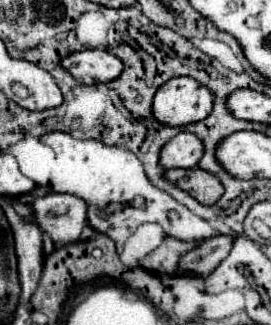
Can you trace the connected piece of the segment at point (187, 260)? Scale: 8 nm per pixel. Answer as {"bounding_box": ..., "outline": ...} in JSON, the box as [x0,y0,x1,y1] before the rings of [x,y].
{"bounding_box":[180,235,234,277],"outline":[[[216,235],[204,239],[196,249],[192,249],[180,259],[180,269],[198,277],[208,277],[228,257],[232,245],[234,235]]]}

